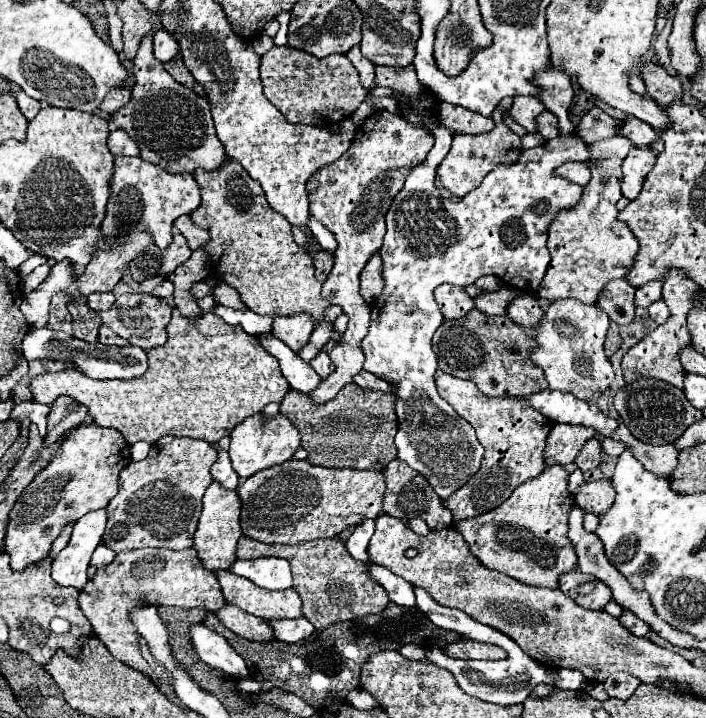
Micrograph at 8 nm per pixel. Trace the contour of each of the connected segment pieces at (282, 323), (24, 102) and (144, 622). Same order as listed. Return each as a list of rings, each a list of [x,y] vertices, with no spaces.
[[[294,314],[294,318],[274,318],[272,336],[282,340],[294,352],[298,352],[302,346],[308,344],[312,330],[314,318],[306,318],[306,314]]]
[[[18,92],[18,96],[16,96],[16,100],[18,100],[18,106],[20,106],[20,110],[22,110],[22,114],[28,118],[28,120],[32,120],[32,118],[36,118],[36,114],[38,114],[38,110],[42,108],[42,104],[40,102],[34,102],[30,96],[26,96],[24,92]]]
[[[154,606],[134,610],[132,622],[138,628],[140,636],[146,640],[148,650],[156,658],[172,658],[170,650],[170,628],[160,620]]]

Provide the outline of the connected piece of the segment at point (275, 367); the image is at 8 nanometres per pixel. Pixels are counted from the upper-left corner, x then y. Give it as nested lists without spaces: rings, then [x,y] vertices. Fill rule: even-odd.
[[[174,308],[174,314],[172,314],[170,326],[168,326],[168,342],[166,342],[164,346],[156,346],[156,348],[152,348],[152,350],[148,352],[148,370],[146,370],[144,376],[134,378],[134,380],[94,380],[94,378],[88,378],[86,374],[82,374],[80,370],[70,368],[70,370],[62,370],[62,372],[44,372],[44,374],[32,378],[32,382],[30,382],[30,392],[32,392],[32,400],[34,400],[34,402],[42,402],[42,404],[52,404],[52,402],[54,402],[58,396],[62,396],[62,394],[72,396],[74,400],[78,400],[80,404],[84,404],[84,406],[88,408],[90,418],[92,418],[98,426],[118,430],[118,432],[126,438],[128,444],[134,444],[134,442],[140,442],[140,440],[144,440],[144,442],[148,442],[148,444],[154,444],[156,440],[160,440],[160,438],[166,436],[166,434],[202,438],[202,440],[206,440],[206,442],[218,442],[218,440],[222,440],[224,436],[228,436],[244,418],[248,418],[248,416],[252,416],[252,414],[258,414],[266,404],[270,404],[270,402],[282,402],[282,398],[284,398],[286,392],[288,392],[288,382],[286,382],[286,378],[284,378],[282,372],[280,372],[278,360],[276,360],[270,352],[266,352],[266,350],[262,348],[262,344],[258,342],[256,336],[246,334],[240,326],[230,326],[230,324],[226,324],[216,312],[204,312],[204,310],[202,310],[200,320],[194,322],[194,320],[182,316],[182,314]]]

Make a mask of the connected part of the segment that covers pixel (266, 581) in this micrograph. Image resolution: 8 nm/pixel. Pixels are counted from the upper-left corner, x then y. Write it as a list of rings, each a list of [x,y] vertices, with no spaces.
[[[282,558],[236,560],[232,572],[244,574],[244,578],[268,590],[286,590],[293,585],[290,564]]]

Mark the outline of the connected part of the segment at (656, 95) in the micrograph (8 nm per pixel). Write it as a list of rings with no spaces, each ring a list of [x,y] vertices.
[[[644,62],[640,66],[640,76],[646,84],[648,96],[658,104],[668,106],[672,100],[678,100],[682,96],[680,80],[676,76],[670,76],[660,64]]]

